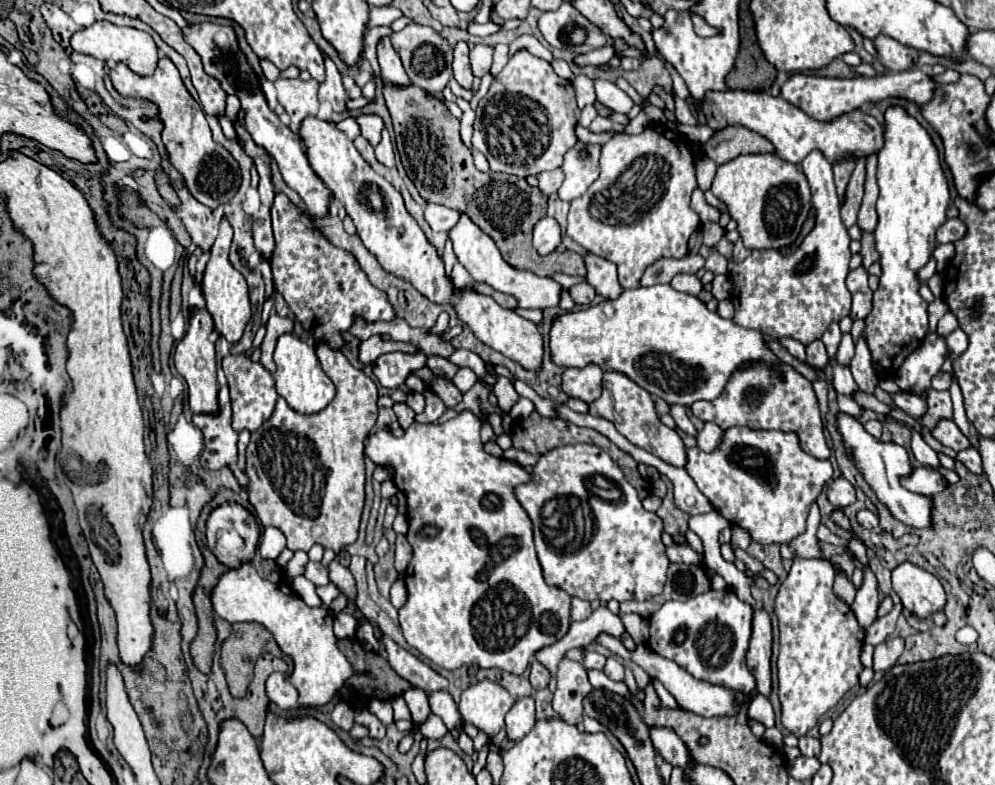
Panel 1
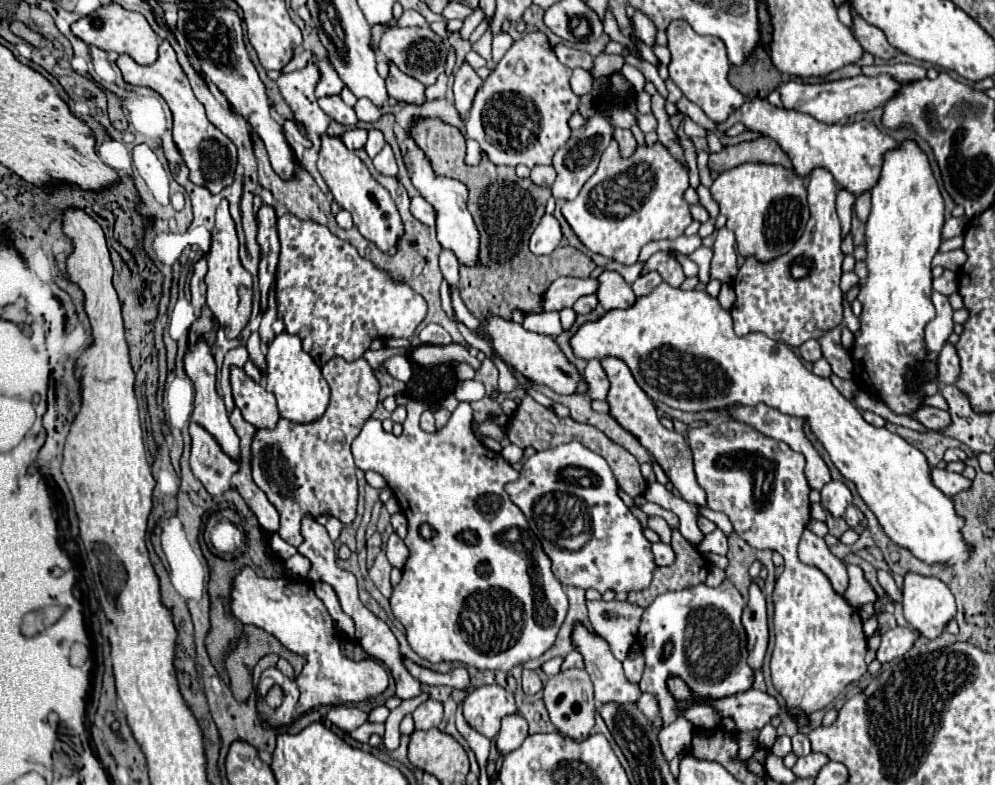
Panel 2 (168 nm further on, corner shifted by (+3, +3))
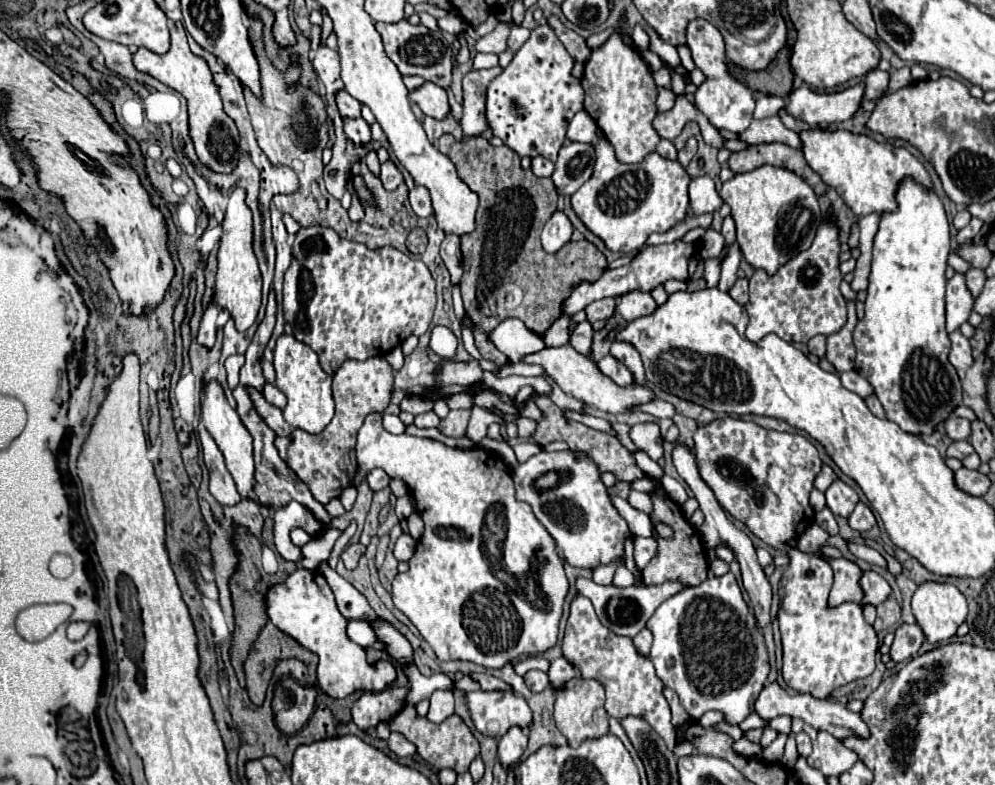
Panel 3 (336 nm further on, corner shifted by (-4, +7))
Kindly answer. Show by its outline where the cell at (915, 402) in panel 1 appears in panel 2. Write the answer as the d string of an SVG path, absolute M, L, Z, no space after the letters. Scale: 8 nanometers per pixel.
M934 407L920 409L920 413L916 413L916 419L922 425L926 425L926 429L930 429L930 431L942 431L950 425L950 413L934 409Z

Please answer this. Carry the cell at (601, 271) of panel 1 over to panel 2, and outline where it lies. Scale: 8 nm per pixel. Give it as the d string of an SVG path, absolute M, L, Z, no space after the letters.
M604 271L600 277L600 289L598 289L598 301L606 311L612 309L628 309L636 303L636 295L632 287L618 275L616 271Z

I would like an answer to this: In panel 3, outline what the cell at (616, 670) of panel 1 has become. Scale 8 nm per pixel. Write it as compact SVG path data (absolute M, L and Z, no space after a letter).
M577 595L575 601L571 603L571 613L563 637L563 655L573 663L573 667L581 671L585 679L601 681L607 695L605 709L611 717L615 719L627 715L643 717L665 739L669 749L675 747L677 737L675 727L671 725L669 705L661 693L663 683L655 675L655 667L651 665L649 657L637 655L637 649L633 647L633 641L629 637L619 637L607 627L603 627L595 615L591 601L583 595Z

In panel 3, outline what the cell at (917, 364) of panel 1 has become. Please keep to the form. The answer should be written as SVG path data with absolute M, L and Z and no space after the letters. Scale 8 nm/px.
M955 273L953 279L947 281L947 333L953 333L967 321L973 307L973 297L965 287L963 273Z

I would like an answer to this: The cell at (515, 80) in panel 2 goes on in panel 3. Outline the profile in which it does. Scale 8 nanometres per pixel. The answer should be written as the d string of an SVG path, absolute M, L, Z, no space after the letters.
M539 25L531 31L529 41L513 55L513 61L503 69L501 75L497 75L489 87L487 87L487 125L493 131L495 137L499 137L509 149L513 149L519 157L545 157L555 161L557 151L565 143L567 127L573 115L583 107L585 91L581 87L581 79L573 77L571 69L575 65L575 59L565 51L561 41L557 39L551 25Z

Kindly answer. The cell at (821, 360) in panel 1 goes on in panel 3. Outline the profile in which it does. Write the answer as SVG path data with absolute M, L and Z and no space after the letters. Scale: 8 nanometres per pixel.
M815 335L813 339L809 339L807 347L809 347L809 353L817 357L825 357L825 335Z

